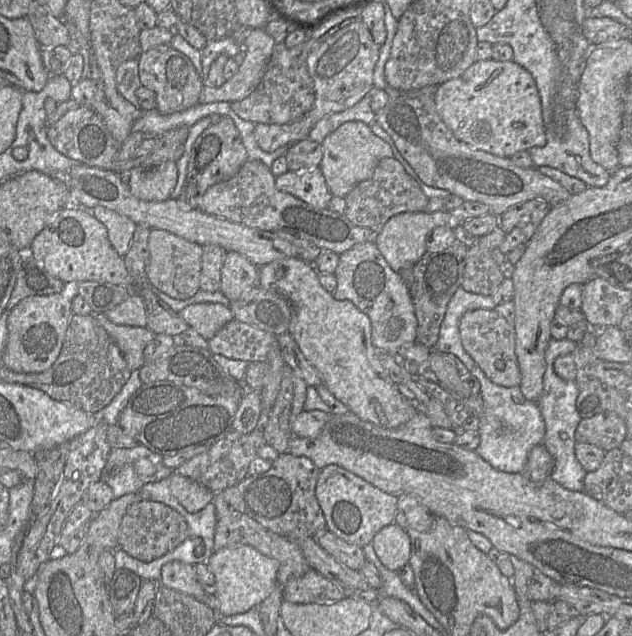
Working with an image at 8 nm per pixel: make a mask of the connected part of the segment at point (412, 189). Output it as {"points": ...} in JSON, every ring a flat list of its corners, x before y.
{"points":[[394,157,382,159,372,177,357,184,344,199,346,218,353,225,369,228,377,234,394,215,404,212,426,212,429,200,418,183]]}

